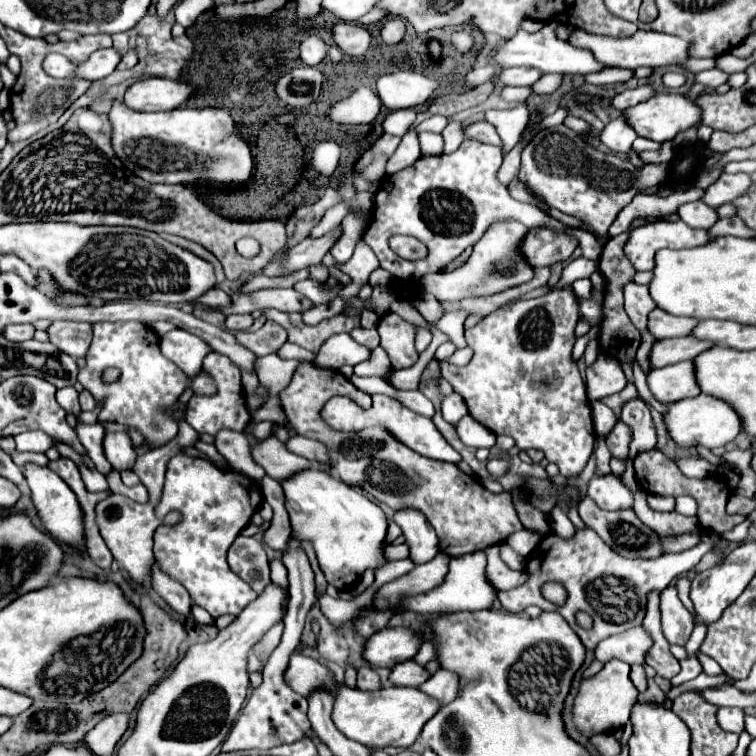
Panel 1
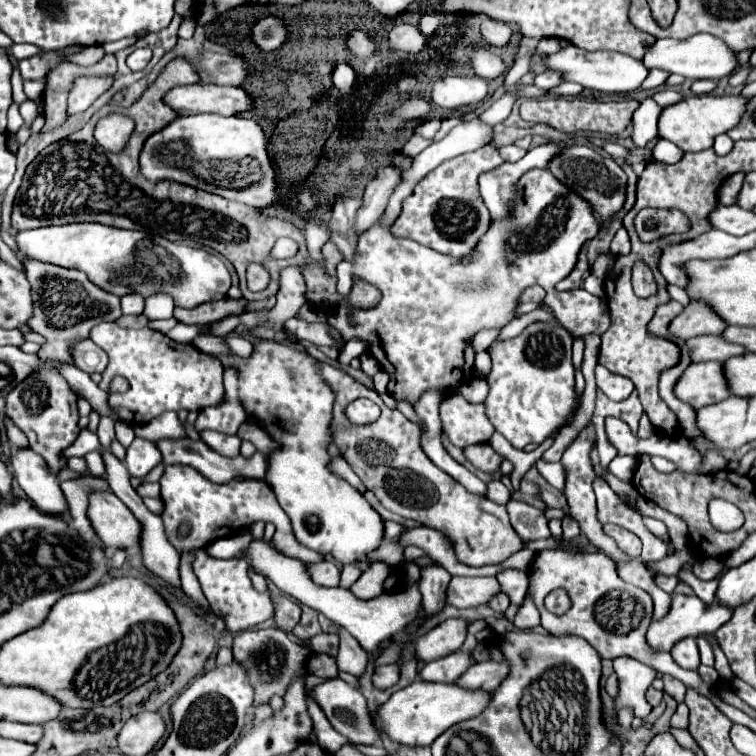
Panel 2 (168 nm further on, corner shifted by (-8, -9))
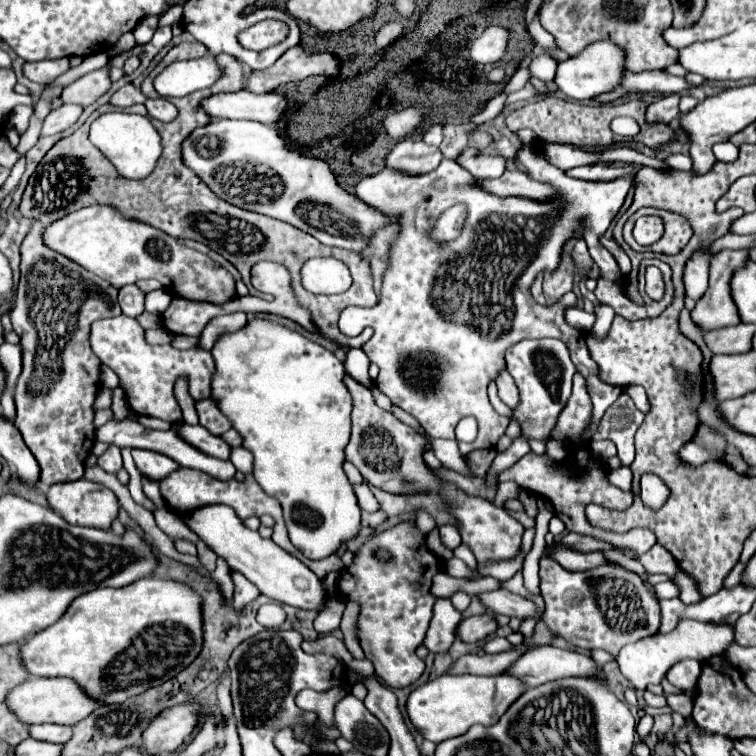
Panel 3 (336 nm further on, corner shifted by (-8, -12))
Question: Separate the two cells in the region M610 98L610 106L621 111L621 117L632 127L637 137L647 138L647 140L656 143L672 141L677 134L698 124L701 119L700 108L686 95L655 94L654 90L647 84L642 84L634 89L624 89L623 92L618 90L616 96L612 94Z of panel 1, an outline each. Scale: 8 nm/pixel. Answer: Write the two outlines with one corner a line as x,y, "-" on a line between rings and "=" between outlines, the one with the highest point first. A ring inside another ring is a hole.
642,84
642,86
637,86
634,89
624,89
623,92
616,91
616,96
613,94
610,96
610,106
621,111
645,100
649,100
652,96
655,96
654,90
650,86
647,86
647,84
=
677,93
655,94
649,100
621,110
620,114
636,132
637,137
647,138
656,143
672,141
677,134
698,124
701,119
701,110
698,105
686,95

